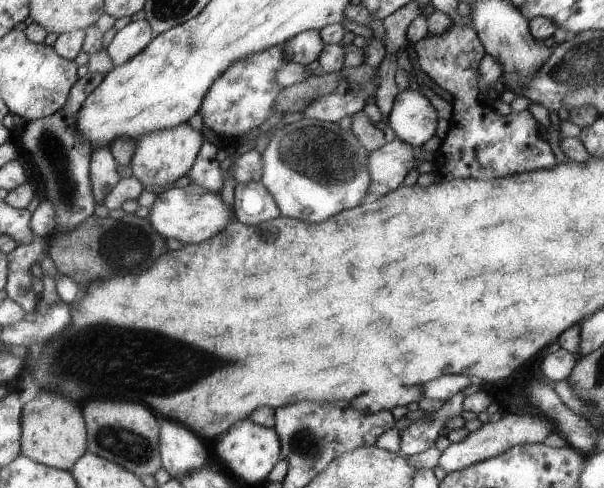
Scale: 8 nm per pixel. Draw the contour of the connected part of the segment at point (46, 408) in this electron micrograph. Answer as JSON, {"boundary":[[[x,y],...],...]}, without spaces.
{"boundary":[[[43,390],[29,401],[24,410],[23,426],[22,454],[37,462],[72,471],[90,452],[90,429],[83,408],[57,392]]]}

